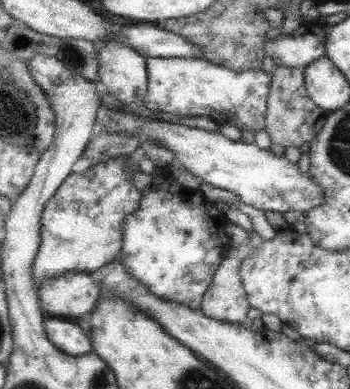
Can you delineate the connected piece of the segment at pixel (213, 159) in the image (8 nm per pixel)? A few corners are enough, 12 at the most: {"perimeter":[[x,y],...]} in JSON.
{"perimeter":[[103,108],[101,131],[157,140],[265,213],[325,202],[309,171],[255,143]]}

